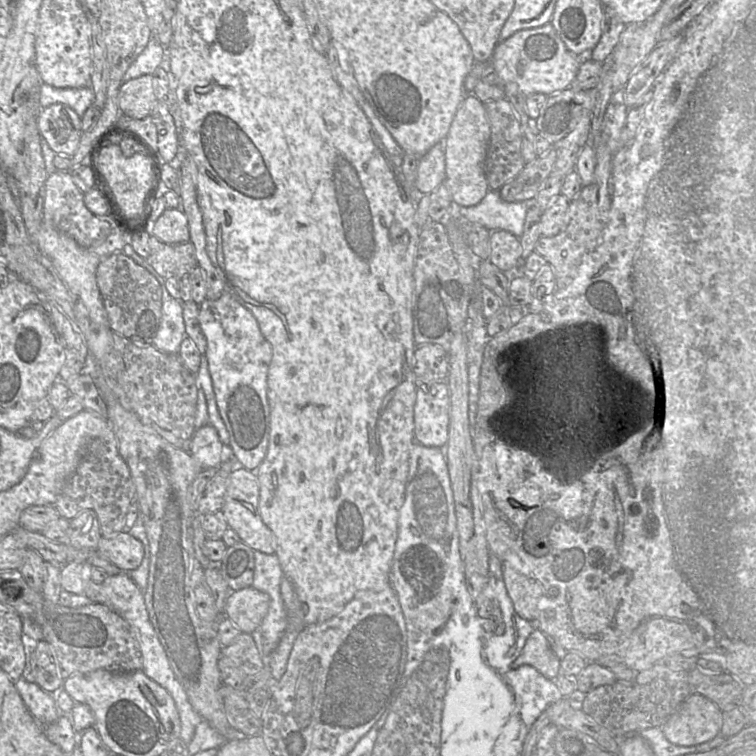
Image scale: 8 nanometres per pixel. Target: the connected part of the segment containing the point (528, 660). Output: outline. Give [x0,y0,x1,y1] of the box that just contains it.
[521,628,561,681]

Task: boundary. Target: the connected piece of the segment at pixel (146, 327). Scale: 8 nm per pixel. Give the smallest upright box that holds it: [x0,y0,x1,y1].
[96,252,162,345]

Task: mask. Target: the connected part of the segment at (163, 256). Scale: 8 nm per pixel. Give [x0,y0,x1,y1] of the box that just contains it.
[146,235,198,279]

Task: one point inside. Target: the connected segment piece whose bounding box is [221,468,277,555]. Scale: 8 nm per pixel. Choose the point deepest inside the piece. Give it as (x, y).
(241, 510)

